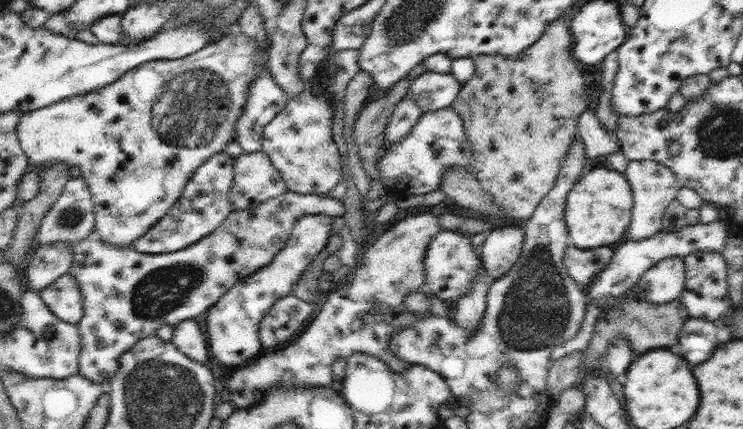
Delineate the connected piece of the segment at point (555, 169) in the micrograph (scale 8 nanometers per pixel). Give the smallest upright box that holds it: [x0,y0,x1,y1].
[451,18,588,220]

